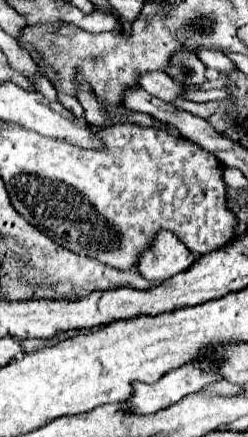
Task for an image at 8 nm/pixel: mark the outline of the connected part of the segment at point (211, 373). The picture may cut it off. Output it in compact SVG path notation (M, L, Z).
M217 359L193 361L175 371L169 371L163 379L153 385L133 383L135 393L133 399L127 401L131 411L139 411L141 415L161 411L183 397L201 391L205 385L221 381L223 377L217 373Z

